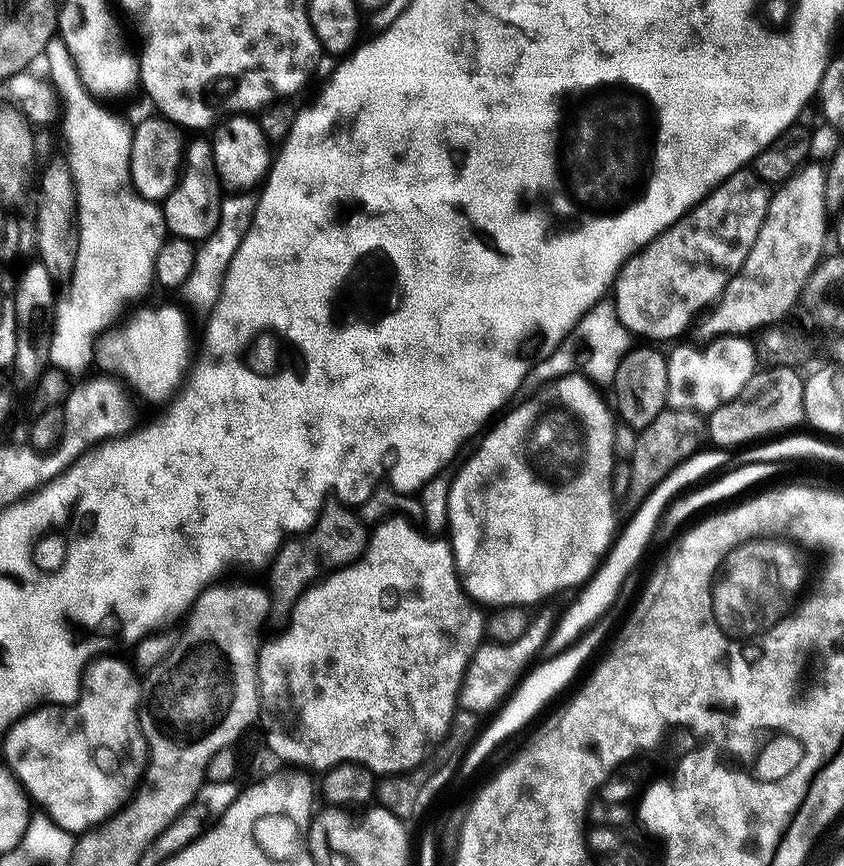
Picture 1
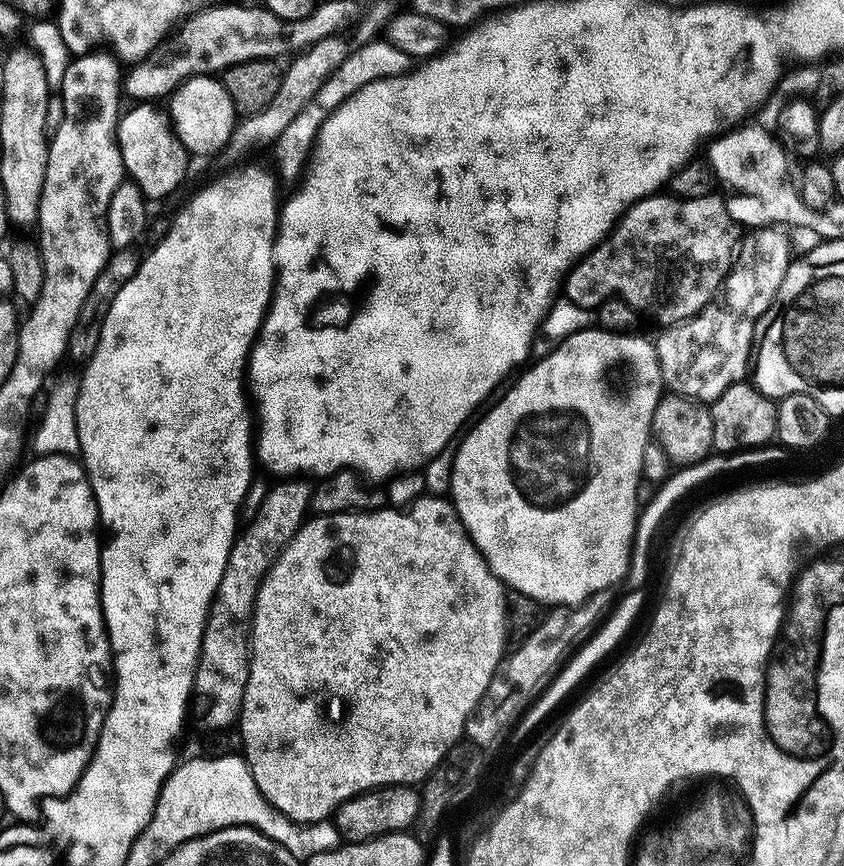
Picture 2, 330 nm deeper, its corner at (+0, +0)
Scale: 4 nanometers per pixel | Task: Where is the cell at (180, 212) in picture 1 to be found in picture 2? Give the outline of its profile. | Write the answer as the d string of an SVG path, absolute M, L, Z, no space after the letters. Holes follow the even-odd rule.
M140 102L123 113L116 128L116 140L120 144L120 153L124 171L131 183L139 186L142 194L149 201L155 202L168 196L184 180L188 172L190 153L184 149L182 142L172 129L172 117L163 107L152 102Z

